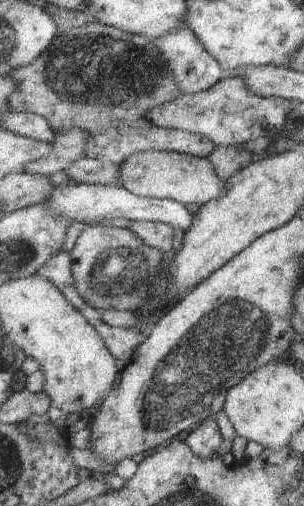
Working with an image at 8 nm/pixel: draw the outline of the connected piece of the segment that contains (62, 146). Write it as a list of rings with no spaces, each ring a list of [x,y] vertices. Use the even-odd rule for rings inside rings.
[[[80,129],[57,131],[55,139],[50,142],[50,152],[42,158],[25,164],[24,172],[49,177],[60,170],[65,171],[79,158],[86,157],[85,148],[89,143],[89,134]]]

